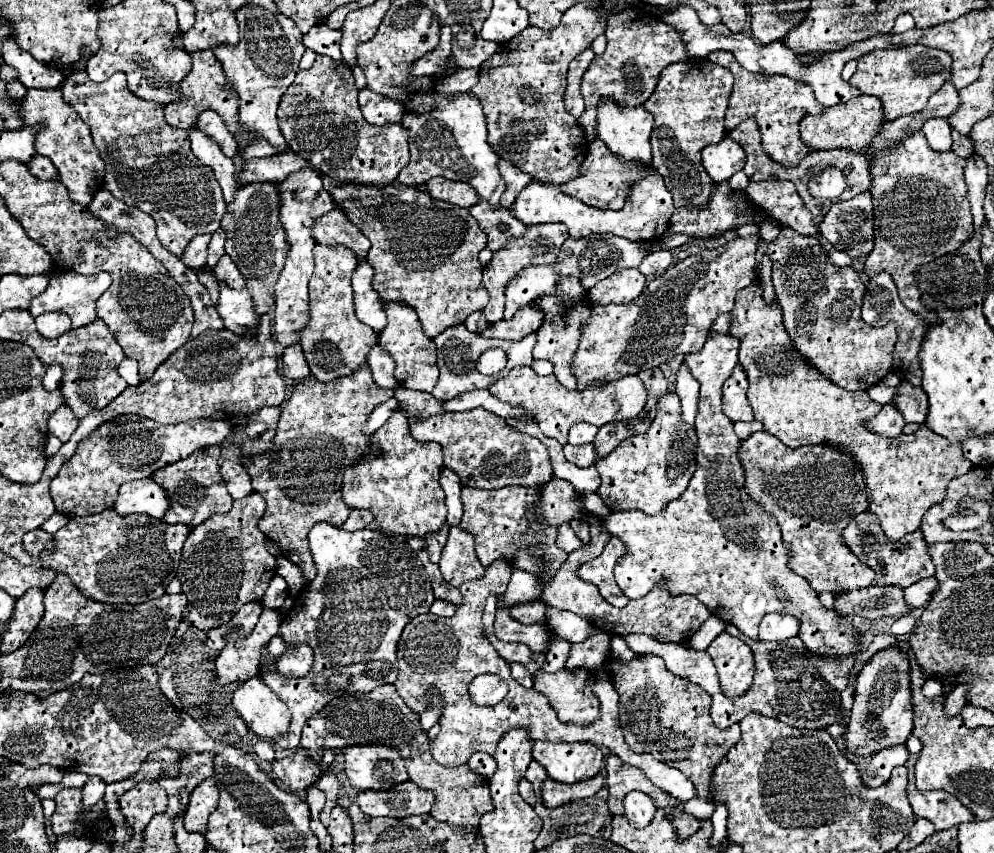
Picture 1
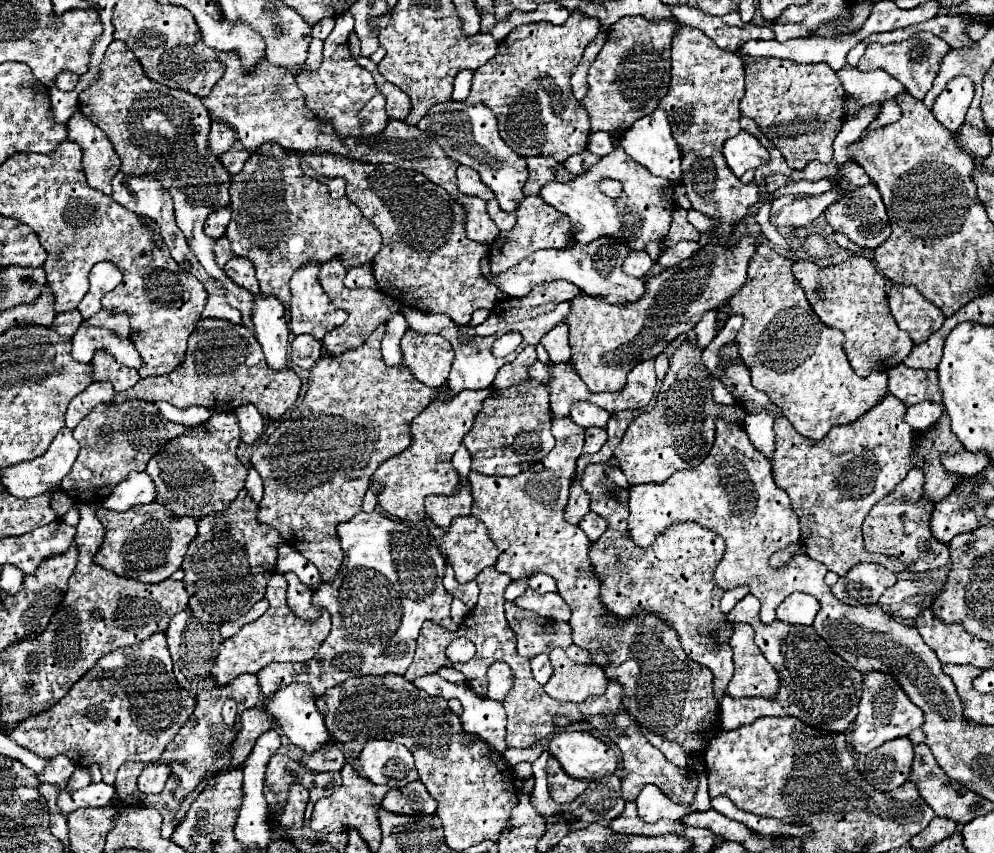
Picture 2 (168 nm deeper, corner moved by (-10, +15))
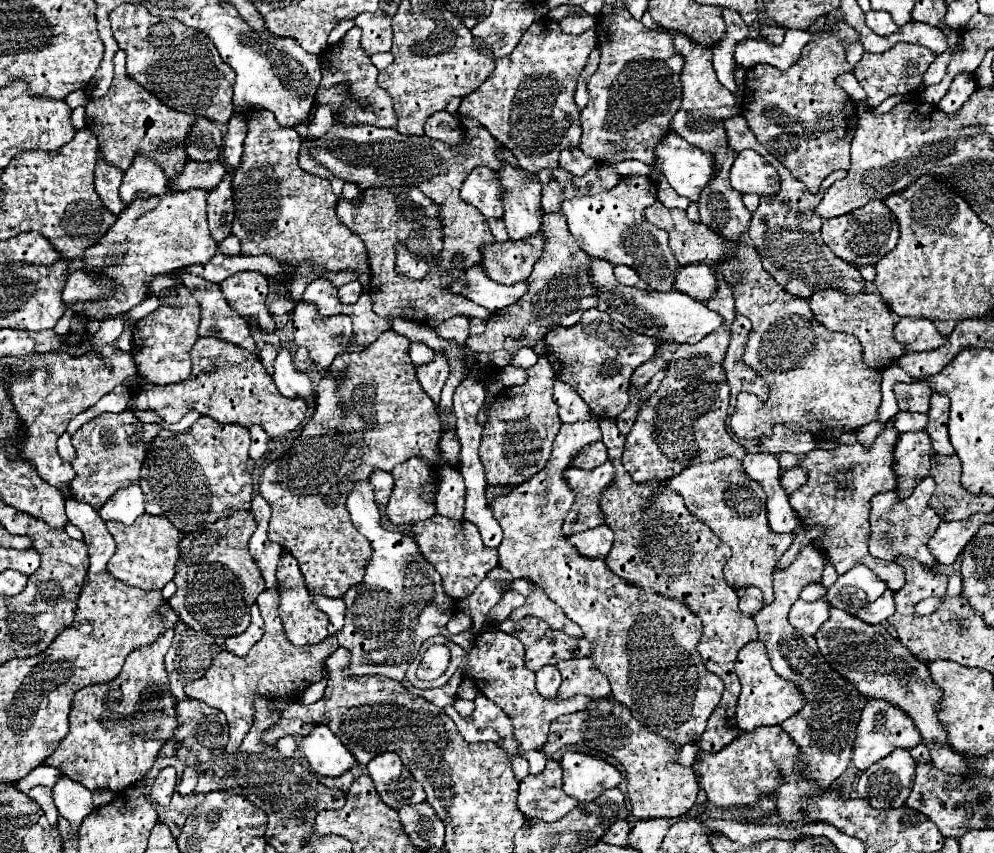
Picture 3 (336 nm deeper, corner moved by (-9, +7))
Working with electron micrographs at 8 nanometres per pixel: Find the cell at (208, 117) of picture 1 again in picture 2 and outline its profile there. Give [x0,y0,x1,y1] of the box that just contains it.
[208,126,236,156]

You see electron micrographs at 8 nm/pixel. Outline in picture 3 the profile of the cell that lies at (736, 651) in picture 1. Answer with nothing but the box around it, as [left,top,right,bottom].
[735,640,805,730]

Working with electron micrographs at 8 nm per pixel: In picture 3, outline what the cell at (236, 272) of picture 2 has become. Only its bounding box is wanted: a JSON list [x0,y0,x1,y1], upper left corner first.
[219,272,275,330]

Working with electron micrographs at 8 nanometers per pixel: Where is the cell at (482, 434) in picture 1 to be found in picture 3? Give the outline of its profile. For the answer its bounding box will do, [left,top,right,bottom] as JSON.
[479,356,561,486]

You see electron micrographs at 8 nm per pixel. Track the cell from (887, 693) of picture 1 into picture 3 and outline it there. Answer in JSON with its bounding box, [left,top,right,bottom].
[853,698,921,770]

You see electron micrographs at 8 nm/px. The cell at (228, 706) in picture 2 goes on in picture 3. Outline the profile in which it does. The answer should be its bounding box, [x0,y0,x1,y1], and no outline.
[185,588,339,752]

